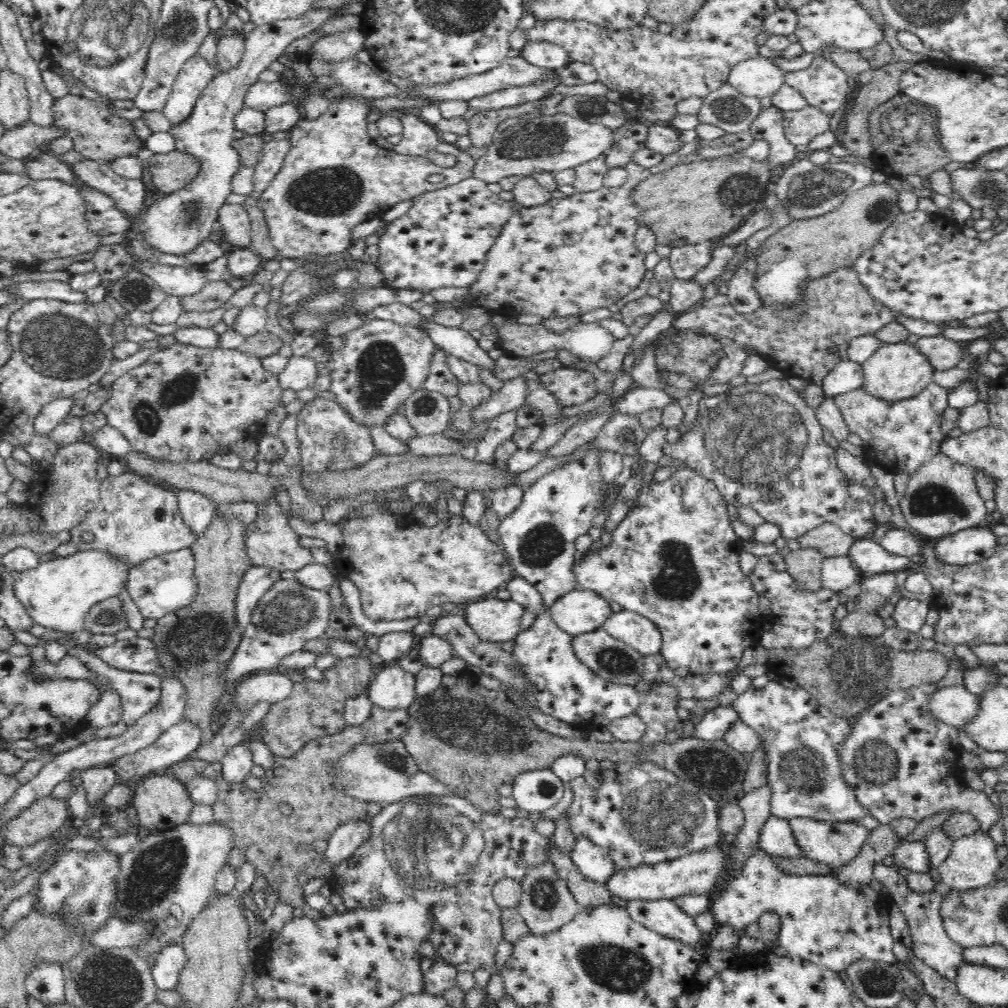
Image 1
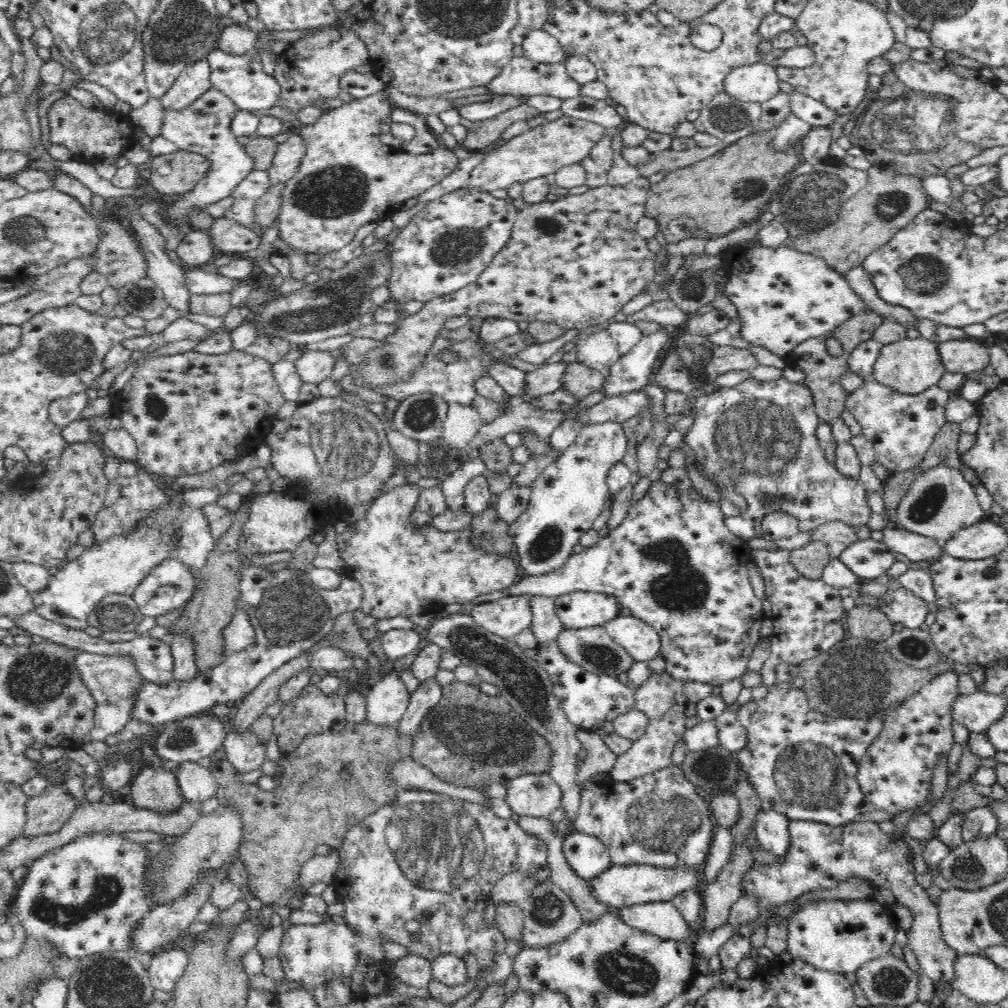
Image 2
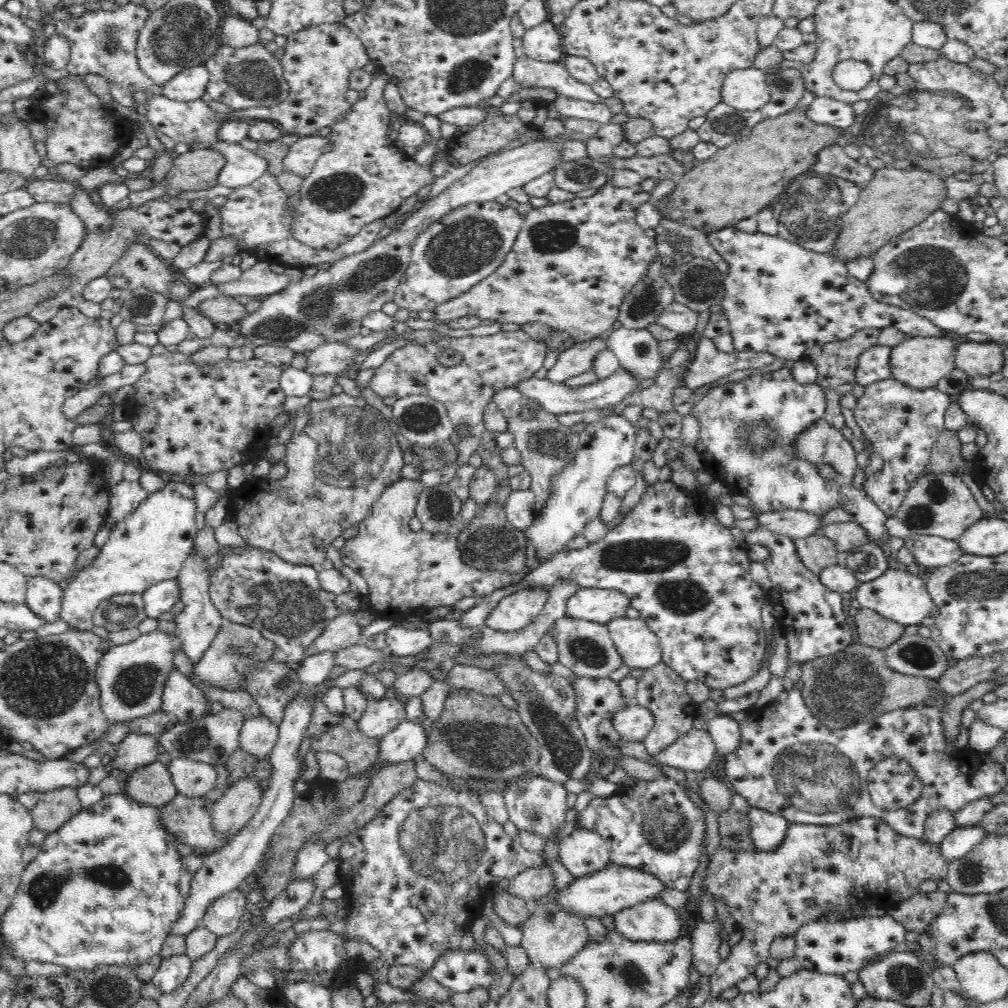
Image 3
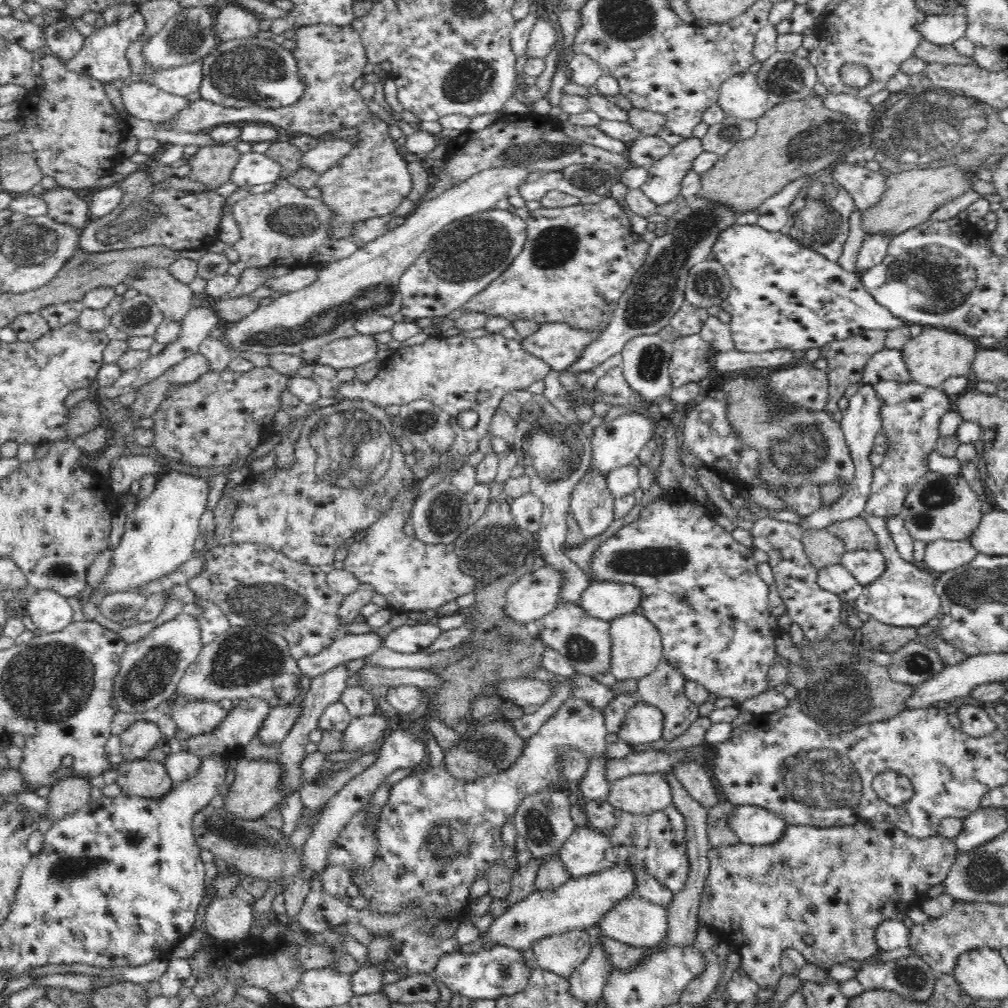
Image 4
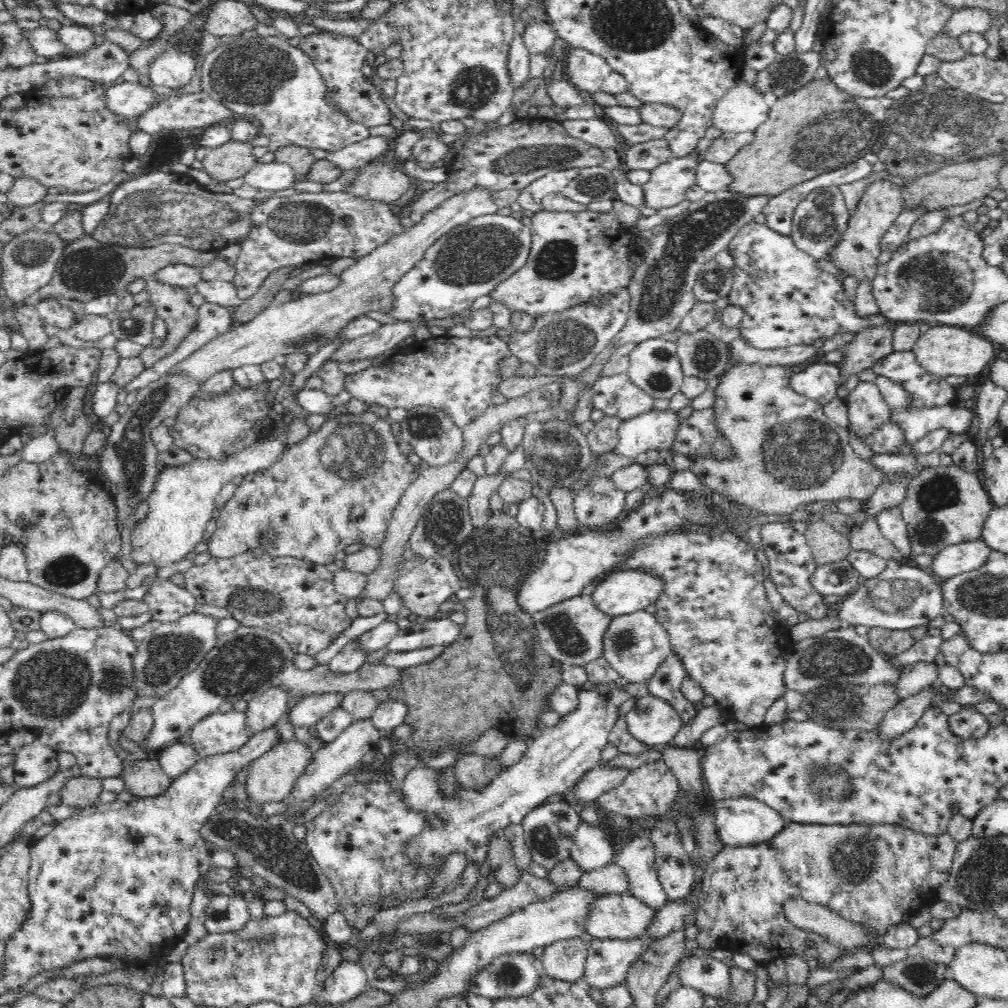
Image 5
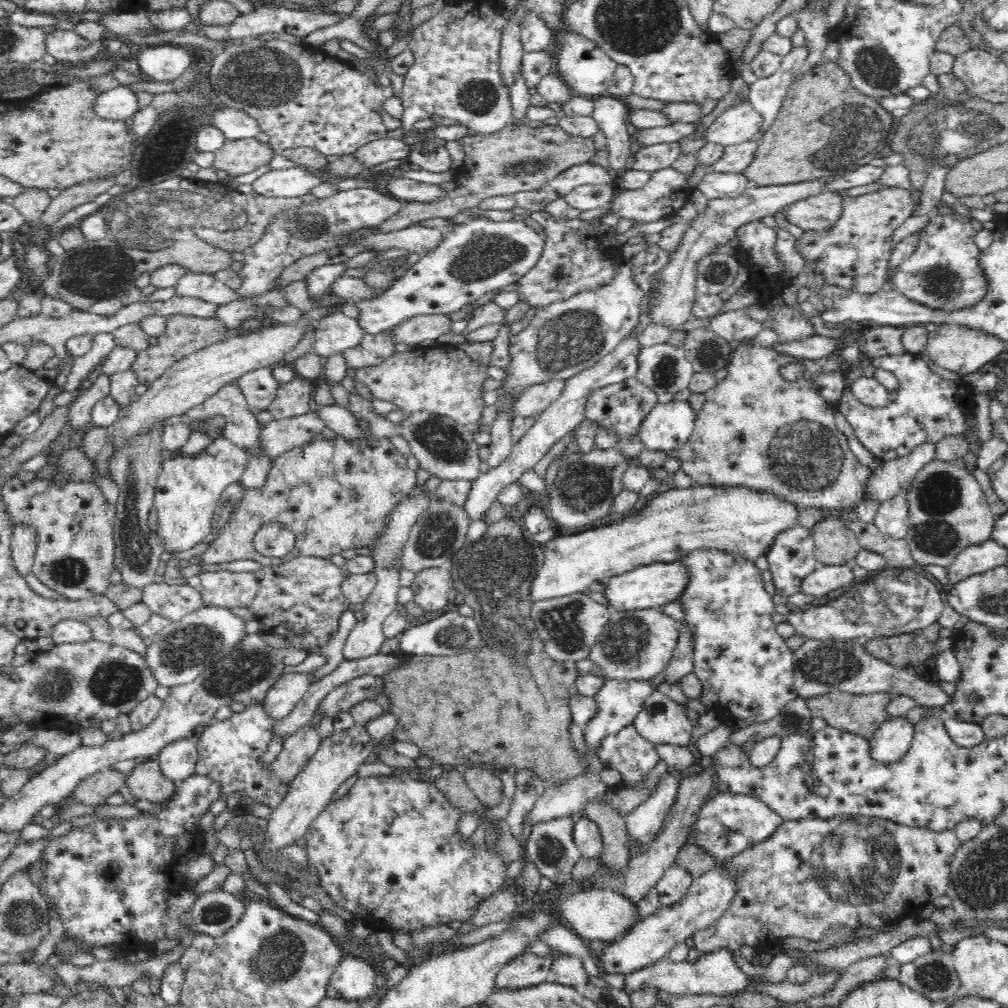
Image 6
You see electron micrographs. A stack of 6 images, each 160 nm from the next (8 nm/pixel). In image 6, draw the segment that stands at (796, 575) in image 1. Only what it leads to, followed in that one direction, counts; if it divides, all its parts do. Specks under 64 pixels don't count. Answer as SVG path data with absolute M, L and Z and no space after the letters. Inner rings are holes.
M836 516L817 522L811 535L819 565L854 565L857 554L863 549L847 522Z

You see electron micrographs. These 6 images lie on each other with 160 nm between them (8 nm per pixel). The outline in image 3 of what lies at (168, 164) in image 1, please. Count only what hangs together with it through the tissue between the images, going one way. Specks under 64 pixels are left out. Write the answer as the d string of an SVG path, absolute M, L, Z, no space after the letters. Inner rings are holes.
M208 148L190 149L172 157L170 170L163 178L172 190L206 190L216 186L217 174L225 160L219 152Z

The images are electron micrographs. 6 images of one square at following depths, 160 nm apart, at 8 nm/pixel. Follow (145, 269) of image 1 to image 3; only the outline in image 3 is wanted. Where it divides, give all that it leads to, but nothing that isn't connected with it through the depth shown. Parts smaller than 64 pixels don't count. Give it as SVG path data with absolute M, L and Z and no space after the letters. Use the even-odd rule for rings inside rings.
M258 260L252 268L243 272L238 280L210 285L226 297L264 298L284 290L290 285L290 281L286 274L276 274L271 270L270 264Z

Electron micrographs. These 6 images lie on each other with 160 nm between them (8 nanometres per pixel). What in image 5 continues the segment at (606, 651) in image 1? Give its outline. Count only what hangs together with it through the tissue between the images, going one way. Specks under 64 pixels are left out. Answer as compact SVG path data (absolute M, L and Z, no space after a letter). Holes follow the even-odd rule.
M588 595L568 598L532 615L541 649L550 658L570 666L584 667L585 664L600 658L603 652L603 640L612 617L601 612Z

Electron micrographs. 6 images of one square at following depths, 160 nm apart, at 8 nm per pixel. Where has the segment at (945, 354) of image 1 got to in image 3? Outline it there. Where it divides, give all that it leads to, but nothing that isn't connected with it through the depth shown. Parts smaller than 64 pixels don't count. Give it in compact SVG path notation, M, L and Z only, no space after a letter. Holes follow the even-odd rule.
M964 342L954 350L953 368L969 377L991 376L999 372L1004 363L1002 349L994 342Z

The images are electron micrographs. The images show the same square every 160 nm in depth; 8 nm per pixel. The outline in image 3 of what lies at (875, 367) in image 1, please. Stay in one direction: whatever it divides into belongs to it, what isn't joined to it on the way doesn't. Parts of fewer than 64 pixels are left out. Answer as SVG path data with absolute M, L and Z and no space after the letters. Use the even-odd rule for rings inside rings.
M911 337L892 347L889 363L889 376L894 380L918 390L936 387L938 381L952 372L954 363L954 350L958 346L948 337Z

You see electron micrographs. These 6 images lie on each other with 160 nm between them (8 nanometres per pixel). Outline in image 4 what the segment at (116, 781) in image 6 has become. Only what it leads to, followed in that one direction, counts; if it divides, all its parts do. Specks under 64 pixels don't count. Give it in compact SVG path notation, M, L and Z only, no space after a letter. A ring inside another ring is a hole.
M75 776L54 783L47 796L48 810L45 815L50 820L56 821L76 812L88 804L92 798L92 788L88 779Z

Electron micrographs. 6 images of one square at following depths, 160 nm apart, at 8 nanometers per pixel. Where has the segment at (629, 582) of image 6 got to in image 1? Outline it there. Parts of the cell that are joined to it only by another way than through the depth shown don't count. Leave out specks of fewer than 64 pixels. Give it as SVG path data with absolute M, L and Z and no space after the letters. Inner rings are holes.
M576 589L556 600L550 613L556 624L574 637L602 627L612 610L609 601L592 589Z

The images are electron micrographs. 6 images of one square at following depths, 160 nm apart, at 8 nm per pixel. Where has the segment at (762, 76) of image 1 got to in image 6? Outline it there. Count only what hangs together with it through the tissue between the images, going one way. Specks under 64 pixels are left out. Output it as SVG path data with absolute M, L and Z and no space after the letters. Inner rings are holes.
M739 103L719 115L706 129L704 137L724 148L755 139L762 127L762 115L751 103Z

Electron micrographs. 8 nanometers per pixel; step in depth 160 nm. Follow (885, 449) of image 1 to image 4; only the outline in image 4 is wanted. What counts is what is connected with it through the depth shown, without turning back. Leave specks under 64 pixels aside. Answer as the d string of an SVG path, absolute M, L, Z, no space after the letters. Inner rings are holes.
M882 380L873 387L881 402L881 428L888 434L892 448L882 464L873 470L871 494L862 515L878 515L886 519L899 514L912 486L929 471L924 458L936 448L940 419L950 410L950 400L941 387L932 388L916 381Z

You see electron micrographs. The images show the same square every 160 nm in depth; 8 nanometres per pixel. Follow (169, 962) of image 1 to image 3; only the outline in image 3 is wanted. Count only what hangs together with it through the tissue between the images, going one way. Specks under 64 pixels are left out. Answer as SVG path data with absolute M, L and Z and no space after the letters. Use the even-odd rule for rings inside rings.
M174 954L170 958L162 959L160 968L156 970L151 983L162 993L172 992L178 986L182 986L190 976L190 964L192 964L192 959L187 954Z

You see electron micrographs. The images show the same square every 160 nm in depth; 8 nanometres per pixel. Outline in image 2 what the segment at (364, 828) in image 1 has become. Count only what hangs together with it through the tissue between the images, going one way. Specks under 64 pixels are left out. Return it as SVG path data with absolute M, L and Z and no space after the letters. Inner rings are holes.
M332 847L332 852L326 856L315 854L304 863L300 872L300 885L304 887L304 893L316 882L324 882L326 885L334 883L334 876L340 866L340 848Z

